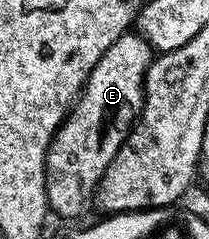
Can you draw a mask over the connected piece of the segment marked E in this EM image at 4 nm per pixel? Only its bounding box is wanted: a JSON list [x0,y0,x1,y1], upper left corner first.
[46,31,156,217]

